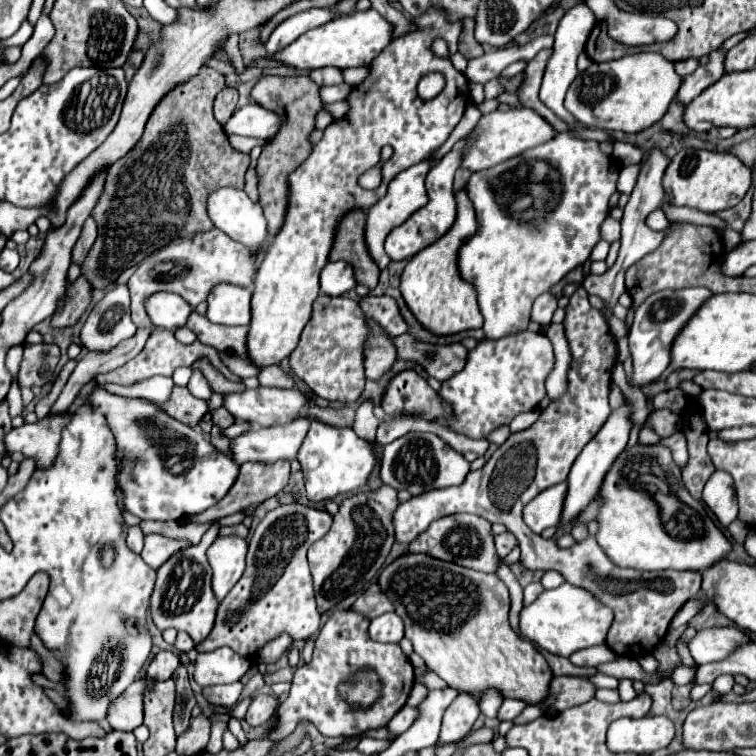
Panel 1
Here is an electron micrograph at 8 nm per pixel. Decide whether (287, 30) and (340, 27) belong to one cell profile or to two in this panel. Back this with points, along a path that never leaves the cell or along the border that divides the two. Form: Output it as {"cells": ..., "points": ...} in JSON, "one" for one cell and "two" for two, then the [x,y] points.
{"cells":"two","points":[[272,58],[277,52],[284,50],[291,42],[294,42],[305,32],[319,26],[324,26],[327,22],[331,22],[331,20],[342,15]]}

